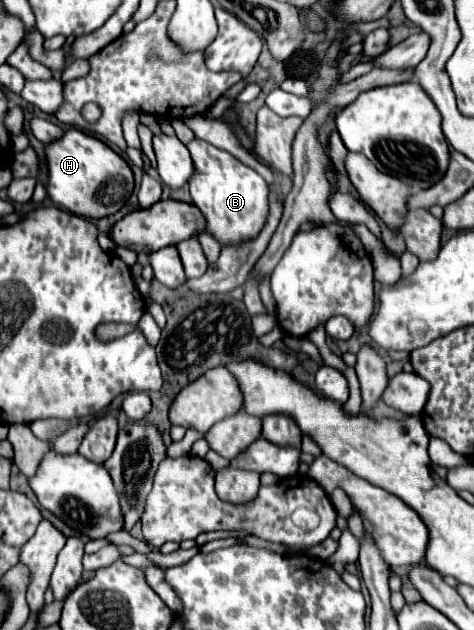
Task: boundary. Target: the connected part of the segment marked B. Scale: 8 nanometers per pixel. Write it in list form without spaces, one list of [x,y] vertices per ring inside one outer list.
[[[193,139],[187,143],[187,149],[195,165],[195,173],[189,179],[189,191],[193,203],[207,219],[207,233],[221,245],[253,239],[253,235],[257,235],[257,231],[265,225],[265,215],[269,213],[267,181],[251,167],[245,167],[231,153],[217,149],[207,141]]]

